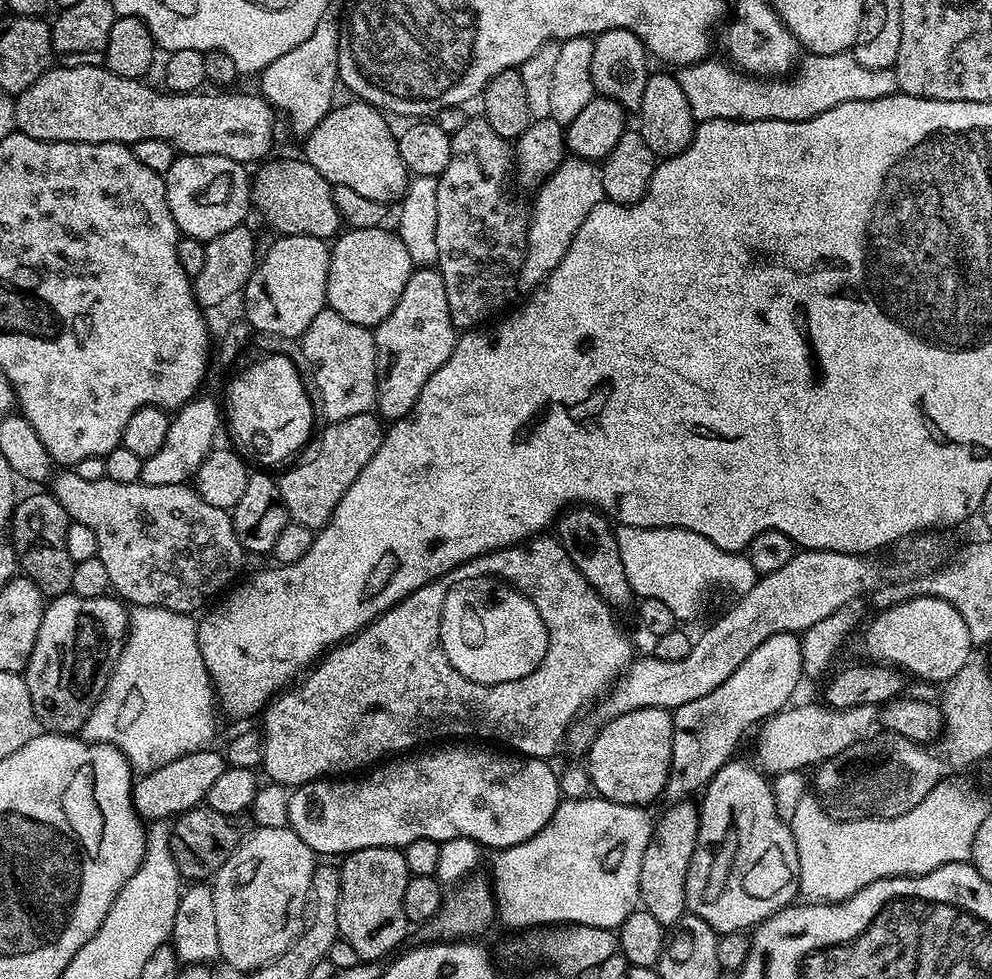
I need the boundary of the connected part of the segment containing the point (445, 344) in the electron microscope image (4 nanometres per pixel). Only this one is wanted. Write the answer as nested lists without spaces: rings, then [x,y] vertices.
[[[420,266],[406,282],[406,290],[402,290],[402,298],[394,310],[390,310],[381,324],[375,325],[376,337],[376,406],[375,411],[385,421],[395,422],[411,412],[418,394],[422,394],[422,386],[450,358],[458,339],[458,329],[452,325],[450,306],[446,302],[446,286],[439,270],[432,266]]]

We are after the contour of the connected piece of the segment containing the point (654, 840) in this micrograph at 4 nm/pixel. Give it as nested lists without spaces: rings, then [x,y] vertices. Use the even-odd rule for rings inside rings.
[[[690,800],[671,803],[670,807],[655,821],[651,841],[642,858],[639,875],[641,905],[645,911],[658,918],[665,926],[680,923],[687,911],[685,902],[685,878],[689,872],[690,859],[697,847],[700,829],[699,807]]]

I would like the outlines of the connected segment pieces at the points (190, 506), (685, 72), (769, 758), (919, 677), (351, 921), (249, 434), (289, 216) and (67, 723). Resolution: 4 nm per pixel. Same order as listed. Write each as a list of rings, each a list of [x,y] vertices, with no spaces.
[[[60,470],[51,477],[50,491],[62,506],[62,510],[66,510],[66,514],[71,523],[90,526],[90,530],[94,530],[94,538],[98,538],[98,550],[96,551],[96,555],[99,556],[102,566],[106,566],[108,577],[112,583],[111,591],[115,593],[121,601],[127,602],[129,605],[138,608],[169,608],[175,612],[196,614],[196,611],[199,613],[213,598],[219,597],[221,593],[237,579],[235,576],[244,568],[246,553],[238,542],[238,534],[234,534],[234,522],[232,521],[229,509],[210,506],[210,502],[203,500],[203,498],[196,493],[195,487],[189,486],[188,484],[150,486],[149,484],[141,484],[139,482],[114,482],[107,478],[99,480],[98,482],[89,482],[86,478],[78,478],[78,474],[74,470]]]
[[[848,52],[825,56],[805,55],[795,65],[794,71],[783,78],[761,78],[745,74],[727,63],[719,64],[712,59],[705,59],[698,64],[685,64],[675,73],[697,122],[809,120],[842,102],[881,100],[900,92],[895,68],[870,70],[870,66],[862,66],[862,62],[855,60]]]
[[[798,704],[777,712],[758,730],[759,767],[768,774],[784,774],[810,766],[815,767],[837,756],[854,744],[864,743],[882,730],[879,707],[863,704],[852,708],[830,708],[825,704]]]
[[[914,597],[873,616],[864,632],[864,652],[869,661],[890,664],[917,681],[946,682],[973,659],[974,645],[965,619],[948,601]]]
[[[367,848],[347,853],[343,857],[344,864],[340,870],[340,897],[338,898],[338,930],[340,939],[350,942],[354,950],[358,950],[361,961],[380,962],[394,948],[399,949],[408,936],[410,925],[406,918],[406,910],[402,910],[402,898],[406,895],[406,882],[410,875],[406,866],[406,858],[399,848]]]
[[[263,356],[253,360],[250,367],[239,369],[235,373],[237,376],[228,384],[228,397],[224,404],[222,400],[222,408],[226,413],[226,432],[228,428],[235,451],[253,465],[283,465],[291,461],[313,435],[314,400],[306,387],[305,377],[304,380],[300,377],[290,357]]]
[[[268,158],[250,180],[250,204],[282,236],[313,236],[328,242],[341,231],[340,211],[334,202],[332,185],[307,160],[272,160]]]
[[[69,594],[47,601],[42,614],[42,626],[38,626],[38,638],[34,638],[28,665],[22,673],[26,690],[30,690],[30,702],[34,706],[36,719],[47,731],[76,734],[83,729],[92,709],[102,698],[112,672],[116,669],[118,658],[124,650],[129,615],[129,609],[111,595],[82,598]]]

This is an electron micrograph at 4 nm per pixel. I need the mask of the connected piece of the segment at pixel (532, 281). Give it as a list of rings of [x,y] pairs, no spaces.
[[[564,158],[538,189],[536,205],[530,208],[528,241],[518,281],[519,287],[525,290],[537,288],[551,274],[554,266],[562,262],[566,250],[570,250],[574,234],[578,234],[578,226],[586,222],[586,214],[605,199],[600,164],[579,158]]]

